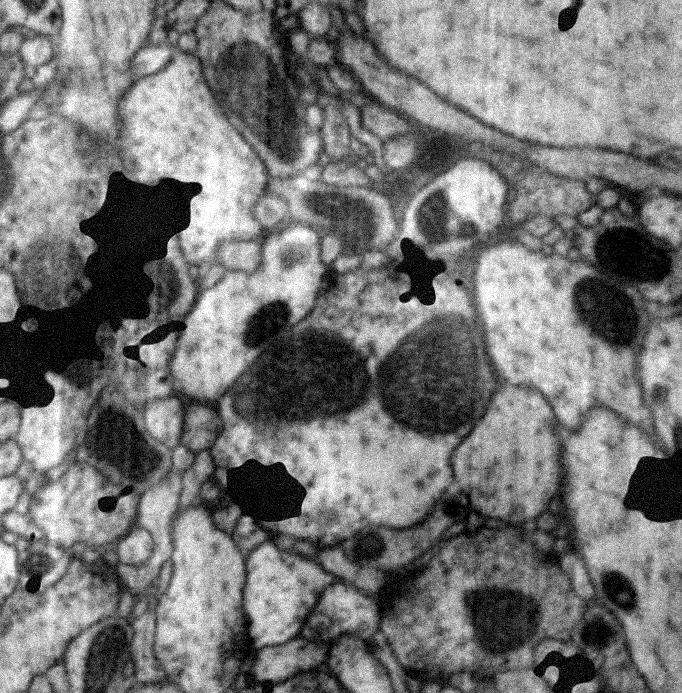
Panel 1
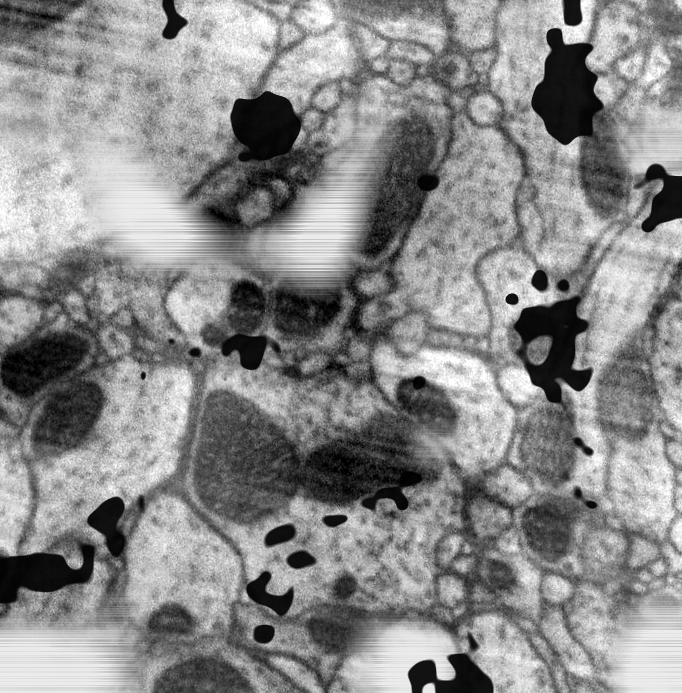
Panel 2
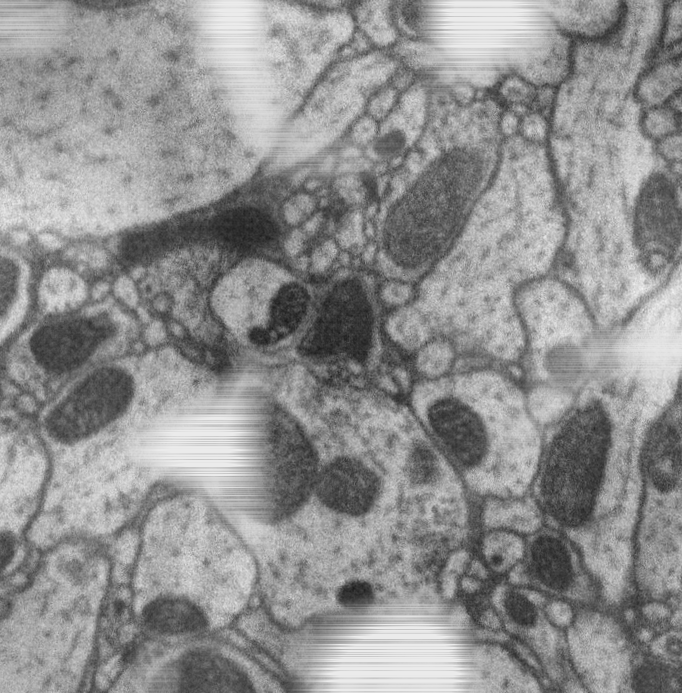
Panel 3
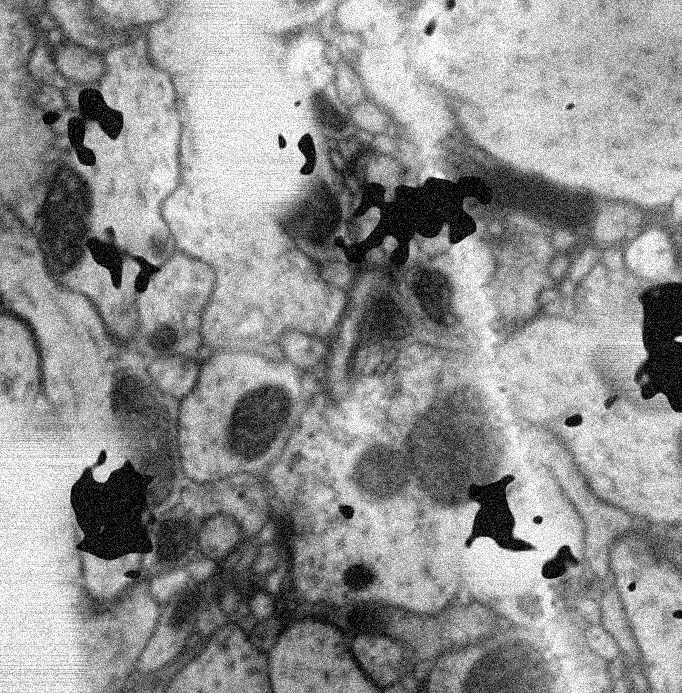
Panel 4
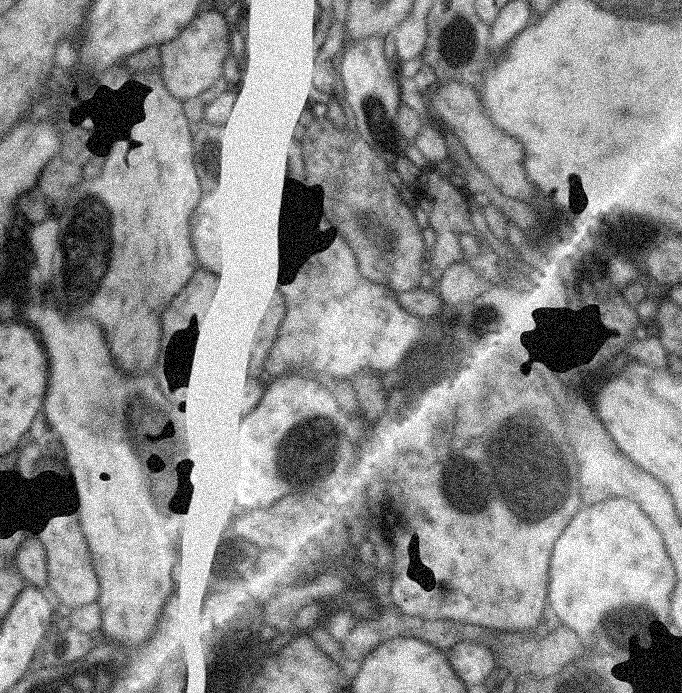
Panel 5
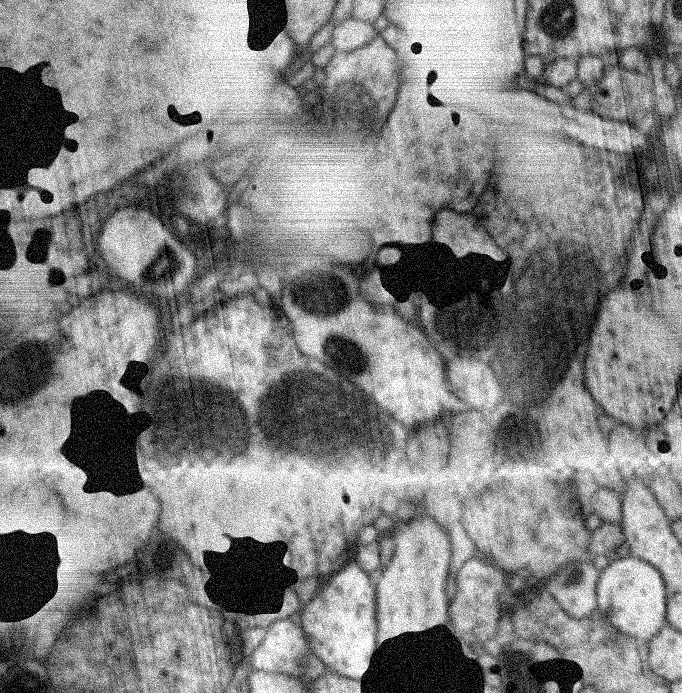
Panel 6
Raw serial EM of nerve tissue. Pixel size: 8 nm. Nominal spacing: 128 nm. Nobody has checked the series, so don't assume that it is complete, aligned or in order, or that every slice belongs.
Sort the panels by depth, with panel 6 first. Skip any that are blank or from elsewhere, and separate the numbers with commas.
6, 1, 2, 3, 4, 5

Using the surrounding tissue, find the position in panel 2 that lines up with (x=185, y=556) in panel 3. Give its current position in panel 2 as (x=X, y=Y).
(x=173, y=568)

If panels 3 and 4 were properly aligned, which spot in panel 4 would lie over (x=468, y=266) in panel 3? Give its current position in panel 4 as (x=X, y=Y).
(x=256, y=245)

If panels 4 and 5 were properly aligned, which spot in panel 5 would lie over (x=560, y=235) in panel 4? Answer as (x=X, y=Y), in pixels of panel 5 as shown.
(x=633, y=268)

